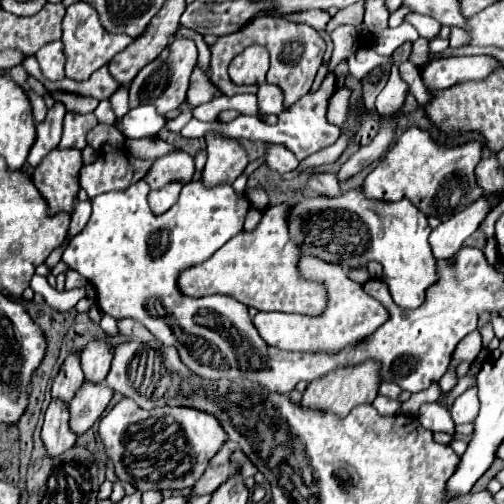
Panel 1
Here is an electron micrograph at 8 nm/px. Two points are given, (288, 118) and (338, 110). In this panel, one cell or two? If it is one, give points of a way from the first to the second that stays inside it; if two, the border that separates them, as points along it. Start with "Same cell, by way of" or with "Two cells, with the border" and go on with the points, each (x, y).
Two cells, with the border (336, 90), (328, 106), (327, 117), (328, 122), (340, 127)

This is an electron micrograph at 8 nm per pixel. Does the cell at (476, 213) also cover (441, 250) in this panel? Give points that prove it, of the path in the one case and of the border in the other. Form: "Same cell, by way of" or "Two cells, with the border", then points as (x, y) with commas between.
Same cell, by way of (447, 238)

